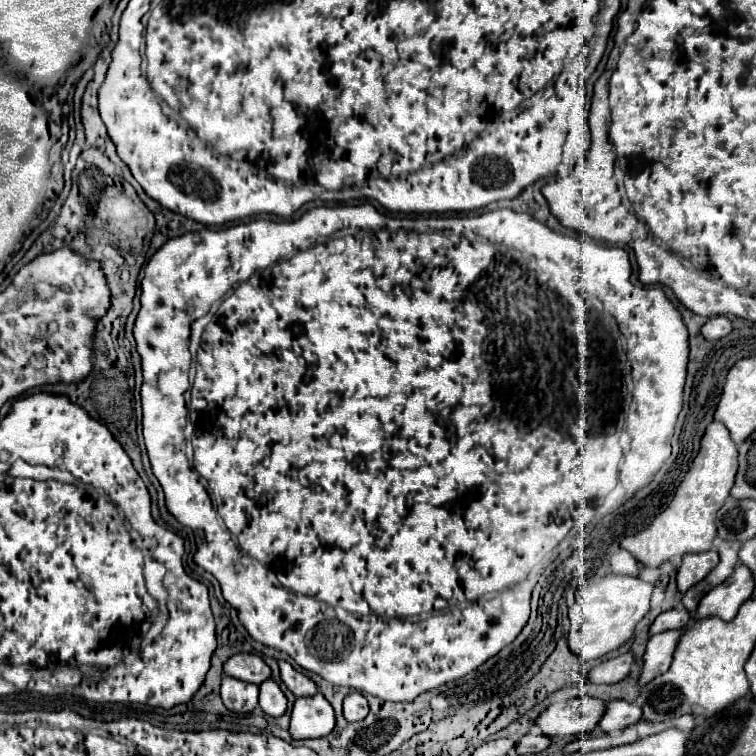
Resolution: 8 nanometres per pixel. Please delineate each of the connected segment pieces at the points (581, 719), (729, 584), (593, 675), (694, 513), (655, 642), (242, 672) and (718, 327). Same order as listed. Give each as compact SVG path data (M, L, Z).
M589 696L571 698L567 702L555 702L547 706L539 718L537 726L549 738L555 736L575 736L591 732L605 712L605 702Z
M737 564L733 574L723 584L715 586L703 596L697 608L697 618L719 616L721 620L731 620L737 614L739 606L751 598L753 588L753 572L747 566Z
M629 652L621 654L617 658L611 658L611 660L605 660L605 662L597 664L597 666L593 666L587 672L587 680L593 682L593 684L613 684L613 682L619 682L619 680L623 680L629 674L631 664L633 664L633 656Z
M711 422L701 438L699 454L693 460L691 470L679 484L671 504L641 532L625 536L621 548L631 552L637 562L649 568L657 568L673 556L683 556L689 552L707 552L717 534L715 516L725 504L729 490L737 474L737 446L733 444L727 428L721 422Z
M681 630L663 632L659 636L649 638L647 650L645 650L645 656L643 656L643 670L641 670L641 676L639 676L639 684L647 684L655 676L669 670L673 650L677 646L679 636L681 636Z
M235 654L223 664L223 668L225 668L225 674L235 676L237 680L243 680L243 682L253 682L257 686L271 676L269 666L257 654Z
M725 316L709 318L709 320L703 324L703 328L701 328L701 334L703 334L707 340L725 338L729 332L731 332L731 322L729 322Z

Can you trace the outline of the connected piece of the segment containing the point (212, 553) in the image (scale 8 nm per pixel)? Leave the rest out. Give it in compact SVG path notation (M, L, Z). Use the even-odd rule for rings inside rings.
M366 202L366 203L364 203L364 204L359 204L359 206L347 206L347 205L336 205L336 206L329 206L329 207L328 207L328 206L324 206L324 205L322 205L322 206L320 206L320 207L315 207L315 208L313 208L313 210L309 210L309 212L307 212L307 214L303 214L303 216L301 216L301 218L299 218L299 220L293 220L293 222L288 222L288 221L285 221L285 222L273 222L273 221L266 221L266 220L262 220L262 219L254 219L254 220L251 220L251 221L248 221L248 222L241 222L241 223L238 223L238 224L234 224L234 225L233 225L233 226L232 226L232 225L231 225L231 226L229 226L229 227L227 227L227 228L222 228L222 229L219 229L219 230L211 230L211 229L208 229L208 228L206 228L206 229L204 229L204 230L201 230L201 232L189 232L189 234L183 234L183 236L179 236L179 238L171 238L171 240L167 240L167 242L165 242L165 244L163 244L163 246L161 246L161 248L159 248L159 250L157 250L157 252L155 252L155 254L153 254L153 258L151 258L151 260L149 260L149 264L147 264L147 266L145 266L145 278L143 278L143 280L141 280L141 310L139 310L139 314L137 314L137 320L135 320L135 328L133 328L133 334L135 334L135 340L137 340L137 350L139 350L139 354L141 354L141 360L143 360L143 386L141 386L141 400L143 400L143 438L145 438L145 448L147 448L147 454L149 454L149 460L151 460L151 468L153 468L153 474L155 474L155 478L157 478L157 480L159 480L159 484L161 484L161 488L163 488L163 492L165 492L165 506L167 506L167 510L169 510L169 514L171 514L171 516L175 516L175 520L179 520L179 522L181 522L181 524L183 524L183 526L189 526L189 528L191 528L191 530L193 530L193 534L195 534L195 538L197 538L197 554L195 554L195 564L197 564L197 566L201 566L201 568L203 568L203 570L205 570L205 572L209 572L209 574L213 574L213 576L215 576L215 578L217 578L217 580L219 580L219 584L221 584L221 590L223 590L223 598L225 598L225 600L227 600L227 602L229 602L229 604L231 604L231 606L233 606L233 608L235 608L235 610L237 610L237 616L239 616L239 620L241 620L241 624L243 624L243 626L245 626L245 630L247 630L247 632L249 632L249 634L251 634L251 638L253 638L253 640L255 640L255 642L261 642L261 644L265 644L265 646L269 646L269 648L275 648L275 650L281 650L281 652L285 652L285 654L289 654L289 656L291 656L291 658L293 658L293 660L295 660L295 662L297 662L297 664L299 664L299 666L301 666L301 668L303 668L303 670L309 670L309 672L315 672L315 674L319 674L319 676L321 676L321 678L323 678L323 680L327 680L327 682L331 682L331 684L335 684L335 686L349 686L349 688L355 688L355 690L359 690L359 692L367 692L367 694L373 694L373 696L377 696L377 698L381 698L381 700L389 700L389 702L411 702L411 700L415 700L415 698L417 698L417 696L419 696L419 694L421 694L421 692L427 692L427 690L433 690L433 688L437 688L437 686L441 686L441 684L445 684L445 682L451 682L451 680L457 680L457 678L463 678L463 676L465 676L465 674L469 674L469 672L473 672L473 670L477 670L477 668L479 668L479 666L481 666L481 664L483 664L483 662L485 662L485 660L489 660L489 658L491 658L491 656L495 656L495 652L499 652L499 650L503 650L503 648L505 648L505 646L507 646L507 644L511 644L511 640L513 640L513 638L515 638L515 636L517 636L517 634L519 634L519 632L521 632L521 628L523 628L523 624L527 624L527 618L529 618L529 600L531 600L531 590L533 590L533 586L536 586L536 584L537 584L537 582L538 582L538 579L539 579L539 577L540 577L540 575L541 575L541 574L542 574L542 573L543 573L543 572L544 572L544 570L545 570L545 568L547 568L547 567L548 567L548 566L549 566L549 565L550 565L550 564L551 564L551 563L552 563L552 561L554 561L554 560L555 560L555 559L556 559L556 558L557 558L557 556L559 556L559 554L560 554L560 550L569 550L569 549L570 549L570 550L571 550L571 552L572 552L572 554L573 554L573 552L574 552L574 553L575 553L575 552L576 552L576 570L575 570L575 571L574 571L574 575L575 575L575 576L574 576L574 577L576 577L576 580L575 580L575 584L576 584L576 585L577 585L577 586L576 586L576 591L575 591L575 593L577 593L577 590L579 590L579 588L581 588L581 586L583 586L583 584L589 584L589 580L590 580L590 578L591 578L591 577L592 577L592 576L593 576L593 575L594 575L594 574L595 574L595 572L596 572L596 570L597 570L597 569L598 569L598 568L599 568L599 567L600 567L600 566L601 566L601 565L602 565L602 562L603 562L603 560L601 560L601 564L599 564L599 566L597 566L597 568L593 568L593 572L591 572L591 560L585 560L585 552L583 552L583 550L585 550L585 546L589 546L589 538L591 538L591 534L593 534L593 532L595 532L595 526L597 526L597 524L599 524L599 522L601 522L601 520L603 520L603 518L605 518L605 516L606 516L606 515L609 515L609 514L611 514L611 512L615 512L615 510L617 510L617 508L620 508L620 507L621 507L621 506L622 506L622 505L623 505L623 504L624 504L624 503L625 503L625 502L627 502L627 500L629 500L629 499L630 499L630 498L632 498L632 497L633 497L633 494L635 494L635 492L637 492L637 490L639 490L639 488L643 488L643 486L647 486L647 484L649 484L649 482L651 482L651 476L655 476L655 472L657 472L657 470L659 470L659 468L661 468L661 466L663 466L663 462L665 462L665 460L667 460L667 458L669 458L669 456L671 456L671 438L673 438L673 428L675 428L675 422L677 422L677 416L679 416L679 412L681 412L681 402L683 402L683 386L685 386L685 376L687 376L687 356L689 356L689 342L687 342L687 328L685 328L685 324L683 324L683 320L681 320L681 316L679 316L679 312L677 312L677 310L675 310L675 306L673 306L673 304L671 304L671 302L669 302L669 300L667 300L667 296L665 296L665 292L663 292L663 290L661 290L661 288L647 288L647 286L637 286L637 284L633 284L633 282L631 282L631 272L633 272L633 270L631 270L631 262L629 262L629 254L627 254L627 252L625 252L625 250L623 250L623 248L621 248L621 246L599 246L599 244L597 244L597 243L596 243L596 242L594 242L594 241L591 241L591 240L593 240L593 239L591 239L591 238L590 238L590 239L589 239L589 240L588 240L588 239L585 239L585 240L586 240L586 241L584 241L584 242L581 242L581 240L578 240L578 238L577 238L577 237L574 237L574 236L569 236L569 235L566 235L566 234L561 234L561 233L560 233L560 232L557 232L557 231L555 231L555 230L552 230L552 229L550 229L550 228L548 228L548 227L546 227L546 225L545 225L545 224L541 224L541 222L537 222L537 220L535 220L535 218L531 218L531 216L529 216L529 214L519 214L519 212L513 212L513 210L509 210L509 208L501 208L501 210L493 210L493 212L487 212L487 214L481 214L481 215L475 215L475 216L450 216L450 217L445 217L445 216L433 216L433 232L417 232L417 230L399 230L399 232L389 232L389 230L379 230L379 228L389 228L389 224L391 224L391 220L393 220L393 218L389 218L389 216L385 216L385 214L381 214L381 212L377 212L377 208L375 208L375 206L373 206L373 204L370 204L370 203L368 203L368 202ZM495 243L502 243L502 244L503 244L503 246L504 246L504 247L506 247L506 248L495 248ZM237 276L245 276L245 278L243 278L243 280L247 280L247 282L243 282L243 280L241 280L241 282L239 282L239 284L235 284L235 278L237 278ZM590 293L593 293L593 294L595 294L595 296L596 296L596 297L598 297L598 299L599 299L599 301L602 301L602 304L603 304L603 306L604 306L604 308L606 308L606 311L607 311L607 312L609 312L609 313L610 313L610 314L611 314L611 316L612 316L612 317L613 317L613 318L614 318L614 320L615 320L615 322L617 322L617 324L619 324L619 330L620 330L620 331L621 331L621 333L622 333L622 334L623 334L623 336L625 336L625 338L627 338L627 358L625 358L625 348L623 348L623 342L615 342L615 340L617 340L617 338L615 338L615 336L617 336L617 334L615 334L615 328L613 328L613 340L611 340L611 332L603 332L603 330L601 330L601 328L603 328L603 324L601 324L601 322L597 322L597 326L595 326L595 328L599 328L599 332L595 332L595 330L593 330L593 332L589 332L589 330L591 330L591 326L589 326L589 324L591 324L591 322L589 322L589 320L585 320L585 318L587 318L587 306L585 306L585 300L583 300L583 297L587 297L587 296L589 296L589 295L590 295ZM223 296L225 296L225 300L223 300L223 302L221 302L221 306L219 306L219 310L217 310L217 314L215 314L215 316L213 316L213 320L211 320L211 322L209 322L209 326L207 326L207 328L205 328L205 332L203 332L203 342L201 342L201 348L199 348L199 352L197 352L197 376L195 376L195 382L193 382L193 388L191 388L191 402L189 402L189 416L191 416L191 420L193 420L193 422L195 422L195 434L193 434L193 450L195 450L195 458L193 458L193 460L195 460L195 462L193 462L193 464L195 464L195 468L197 468L197 472L199 472L199 474L201 474L201 476L203 476L203 478L207 478L207 482L209 482L209 486L211 486L211 490L215 490L215 500L217 500L217 510L219 510L219 514L221 514L221 518L223 518L223 520L225 520L225 526L227 526L227 528L229 528L229 530L231 530L231 532L233 532L233 534L235 534L235 536L237 536L237 540L239 540L239 544L237 544L237 542L235 542L235 540L233 540L233 534L231 534L231 532L229 532L229 530L227 530L227 528L223 528L223 526L221 526L221 524L219 524L219 520L217 520L217 510L215 510L215 508L213 508L213 506L211 506L211 496L209 496L209 492L207 492L207 488L205 488L205 484L203 484L203 478L201 478L201 476L199 476L199 474L197 474L197 472L195 472L195 468L193 468L193 466L191 466L191 462L189 462L189 458L187 458L187 454L185 454L185 436L183 436L183 428L185 428L185 422L187 422L187 406L185 406L185 392L187 392L187 388L189 388L189 378L187 378L187 372L189 372L189 366L191 366L191 354L189 354L189 334L191 334L191 324L193 324L193 320L197 320L197 318L199 318L199 316L205 316L205 314L207 314L207 312L209 312L209 310L211 310L211 306L213 306L213 302L217 302L217 300L221 300L221 298L223 298ZM629 374L631 374L631 377L632 377L632 379L633 379L633 386L632 386L632 389L631 389L631 390L630 390L630 392L629 392L629 393L628 393L628 394L627 394L627 376L629 376ZM261 552L265 552L265 554L269 554L269 556L271 556L271 558L273 558L273 560L271 560L271 564L269 564L269 566L267 566L267 562L265 562L265 560L263 560L263 558L265 558L265 556L261 556Z

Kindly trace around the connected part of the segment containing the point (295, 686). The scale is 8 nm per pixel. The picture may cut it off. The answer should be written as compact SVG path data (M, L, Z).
M279 662L281 668L281 680L283 684L295 694L295 696L311 696L317 694L317 686L311 678L297 672L289 662Z

